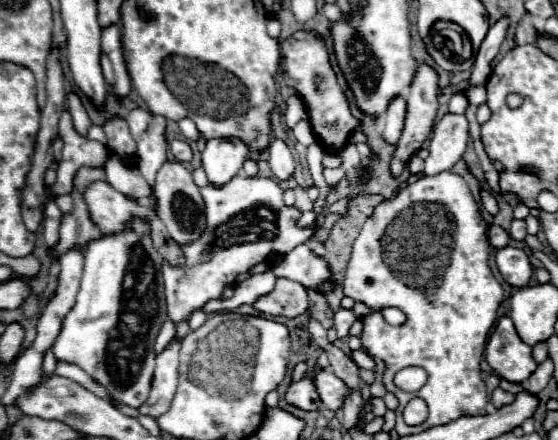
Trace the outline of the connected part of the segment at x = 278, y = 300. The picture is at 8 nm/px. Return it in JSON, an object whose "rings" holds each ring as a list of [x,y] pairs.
{"rings":[[[277,279],[275,289],[269,295],[257,299],[255,309],[263,315],[283,315],[283,317],[297,317],[309,307],[307,289],[289,279]]]}

